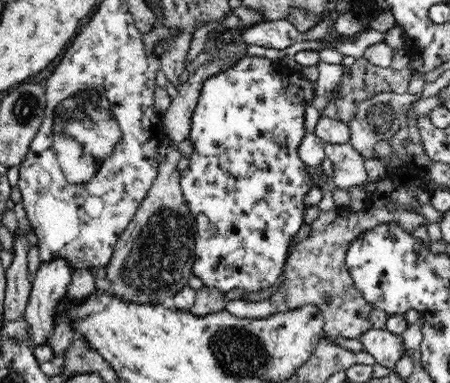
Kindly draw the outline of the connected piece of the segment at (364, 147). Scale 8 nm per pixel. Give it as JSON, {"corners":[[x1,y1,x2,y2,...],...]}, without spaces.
{"corners":[[386,91,375,94,372,98,367,98,358,105,354,118,347,122,349,126,349,143,357,150,363,160,368,158,379,158,374,151,376,142,389,141,400,126,404,126,403,113,406,105,412,102,412,95,400,91]]}

